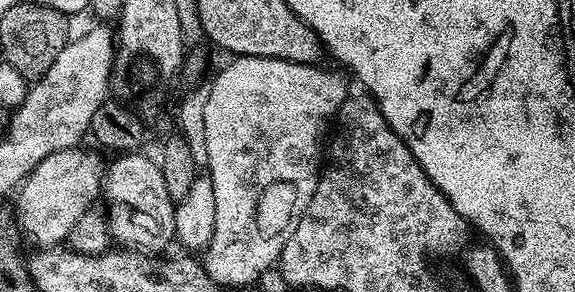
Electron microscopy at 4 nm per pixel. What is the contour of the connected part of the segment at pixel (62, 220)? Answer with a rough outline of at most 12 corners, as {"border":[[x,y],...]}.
{"border":[[98,150],[45,157],[18,188],[19,230],[60,246],[100,198]]}

